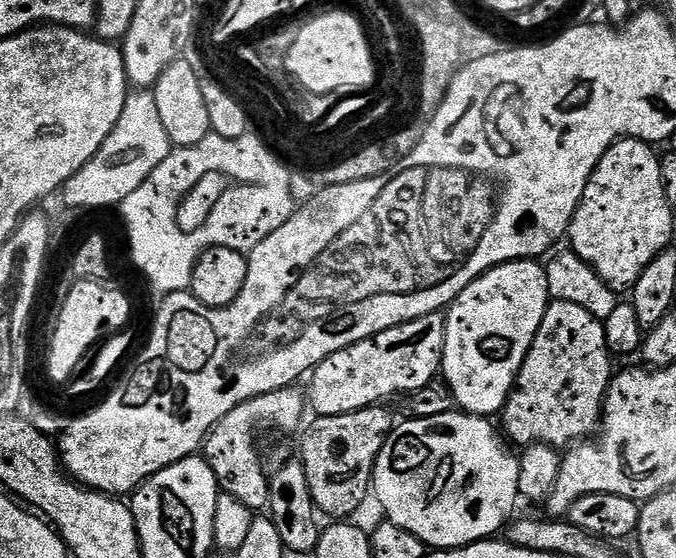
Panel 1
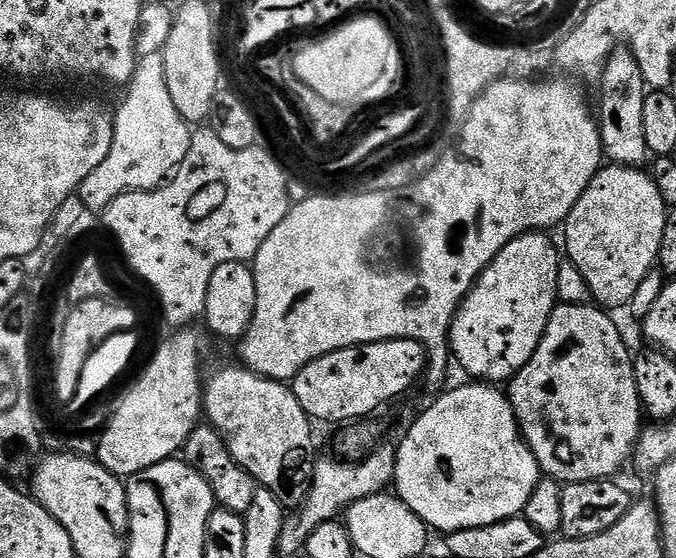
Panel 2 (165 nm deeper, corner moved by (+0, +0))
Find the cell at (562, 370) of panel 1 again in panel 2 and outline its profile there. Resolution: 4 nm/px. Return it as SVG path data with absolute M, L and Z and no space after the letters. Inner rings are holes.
M557 303L555 310L550 314L546 330L538 342L538 350L534 350L530 362L526 362L526 366L522 366L522 370L518 370L518 374L512 377L510 381L512 389L507 389L506 392L508 399L512 401L512 409L516 415L516 420L520 424L520 434L527 442L528 449L534 454L541 473L561 485L573 484L574 482L590 482L591 480L607 480L615 477L617 475L615 472L627 460L629 463L633 459L636 441L639 440L642 431L642 423L640 424L640 420L642 421L642 409L638 398L638 390L636 389L634 370L632 369L634 356L633 353L628 353L628 348L624 345L624 340L620 337L620 332L616 329L615 322L608 316L611 315L607 311L601 310L591 303Z

